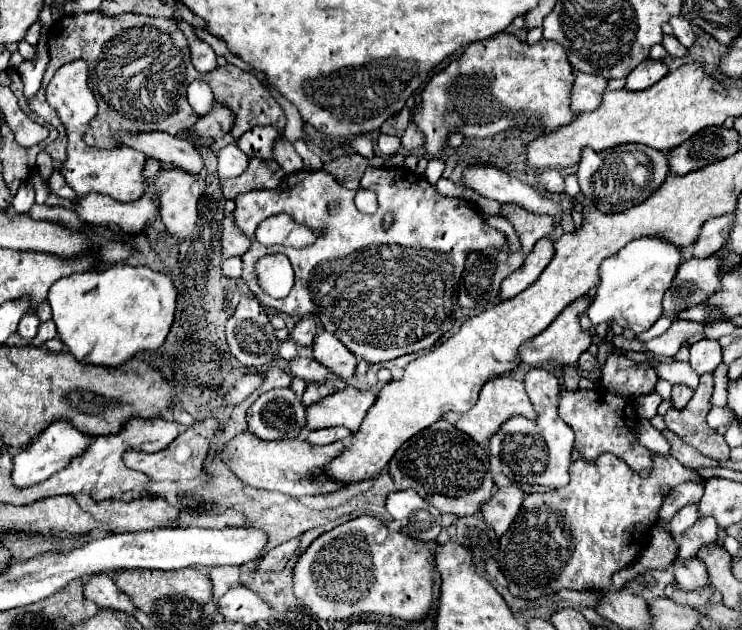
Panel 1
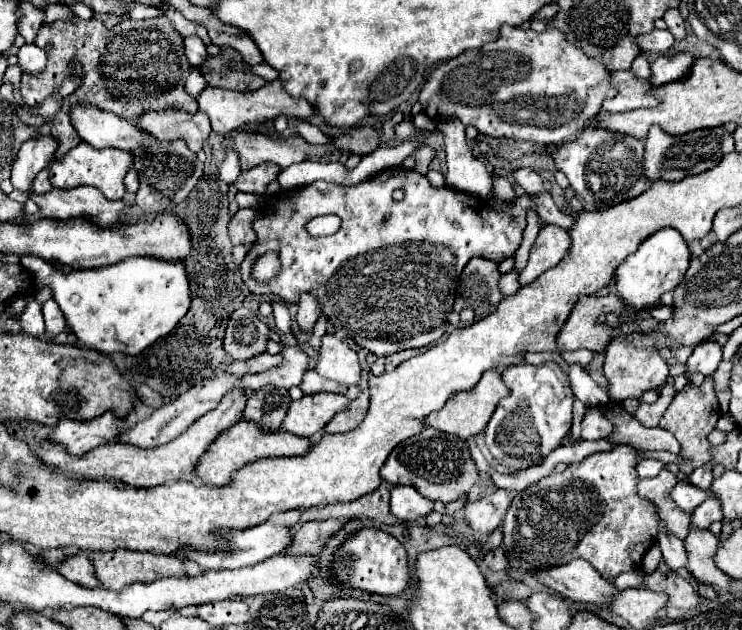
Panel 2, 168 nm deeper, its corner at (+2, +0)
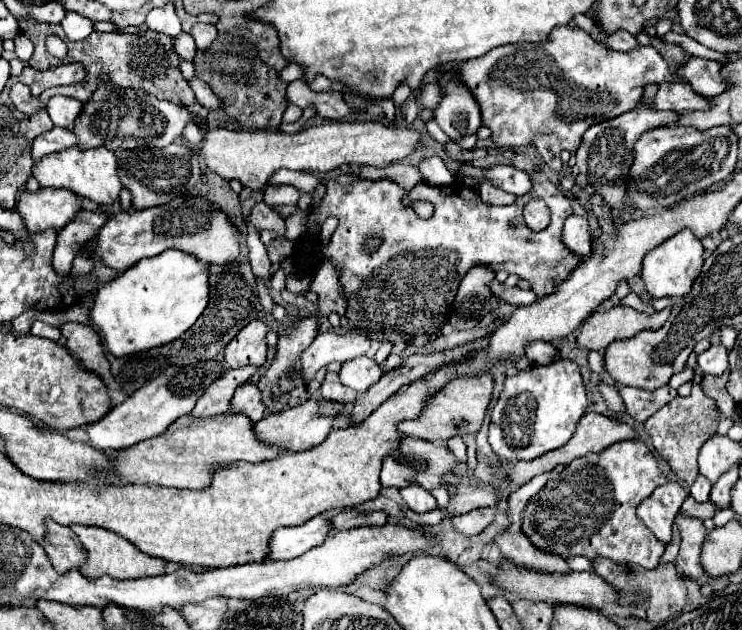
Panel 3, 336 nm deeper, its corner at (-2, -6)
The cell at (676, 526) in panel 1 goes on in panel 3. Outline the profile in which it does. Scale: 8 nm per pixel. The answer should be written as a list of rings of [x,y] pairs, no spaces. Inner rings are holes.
[[[700,474],[700,476],[696,478],[696,482],[690,486],[690,496],[692,496],[696,502],[706,502],[708,496],[710,496],[710,488],[712,488],[712,484]]]

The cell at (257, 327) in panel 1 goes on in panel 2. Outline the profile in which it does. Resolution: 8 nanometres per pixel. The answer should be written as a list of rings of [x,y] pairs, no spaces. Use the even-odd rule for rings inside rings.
[[[238,308],[230,316],[226,336],[224,336],[224,350],[234,360],[250,360],[262,352],[266,352],[266,342],[270,338],[270,330],[266,322],[248,308]]]

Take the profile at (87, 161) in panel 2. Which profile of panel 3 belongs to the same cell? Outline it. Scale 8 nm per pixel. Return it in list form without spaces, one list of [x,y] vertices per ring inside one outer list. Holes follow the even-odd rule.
[[[70,148],[70,150],[62,150],[56,154],[44,156],[42,160],[38,160],[34,164],[32,176],[44,188],[46,186],[48,188],[66,188],[96,204],[114,204],[122,190],[120,176],[118,176],[118,160],[116,160],[114,152],[110,152],[108,148],[90,148],[90,150]]]

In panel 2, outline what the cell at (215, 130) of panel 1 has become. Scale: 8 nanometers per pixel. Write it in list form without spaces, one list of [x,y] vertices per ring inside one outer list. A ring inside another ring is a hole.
[[[280,80],[268,82],[266,86],[262,86],[260,90],[254,90],[254,92],[232,92],[232,90],[224,90],[224,88],[206,86],[202,90],[202,94],[198,96],[198,106],[202,112],[208,114],[210,126],[218,134],[230,134],[232,130],[236,130],[244,124],[262,124],[266,120],[278,118],[278,114],[296,116],[302,120],[314,114],[314,108],[310,108],[310,104],[304,98],[298,98],[298,100],[290,98],[290,94],[286,94],[282,90]]]

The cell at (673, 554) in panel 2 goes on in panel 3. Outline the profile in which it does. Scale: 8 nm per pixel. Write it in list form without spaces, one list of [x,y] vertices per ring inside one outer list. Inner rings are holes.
[[[666,482],[658,486],[646,500],[636,508],[638,518],[652,530],[652,534],[668,544],[672,538],[672,522],[678,514],[682,502],[686,498],[686,490],[678,482]]]

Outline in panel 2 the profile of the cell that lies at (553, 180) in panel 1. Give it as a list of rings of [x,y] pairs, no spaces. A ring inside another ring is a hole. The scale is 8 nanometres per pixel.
[[[522,168],[522,170],[516,170],[514,176],[516,176],[516,182],[518,182],[528,194],[540,194],[540,192],[544,192],[544,188],[546,188],[542,176],[540,176],[538,172],[534,172],[534,170]]]

